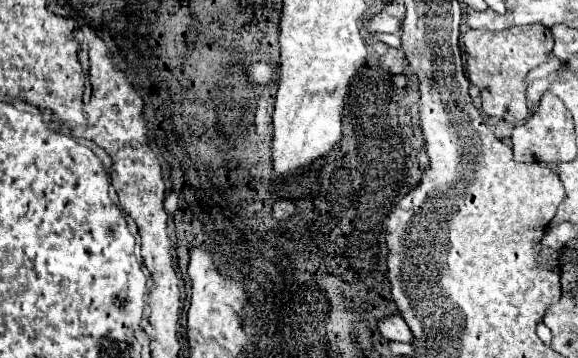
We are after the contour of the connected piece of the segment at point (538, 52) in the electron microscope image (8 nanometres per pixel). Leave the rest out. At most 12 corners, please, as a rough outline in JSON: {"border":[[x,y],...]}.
{"border":[[541,24],[463,36],[483,112],[529,114],[525,78],[549,60]]}

